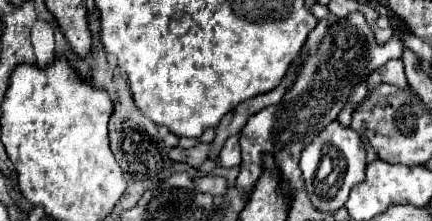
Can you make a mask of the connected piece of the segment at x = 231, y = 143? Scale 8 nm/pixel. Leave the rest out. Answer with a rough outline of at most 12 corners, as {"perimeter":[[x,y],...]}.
{"perimeter":[[239,135],[225,141],[219,163],[235,167],[241,163]]}

